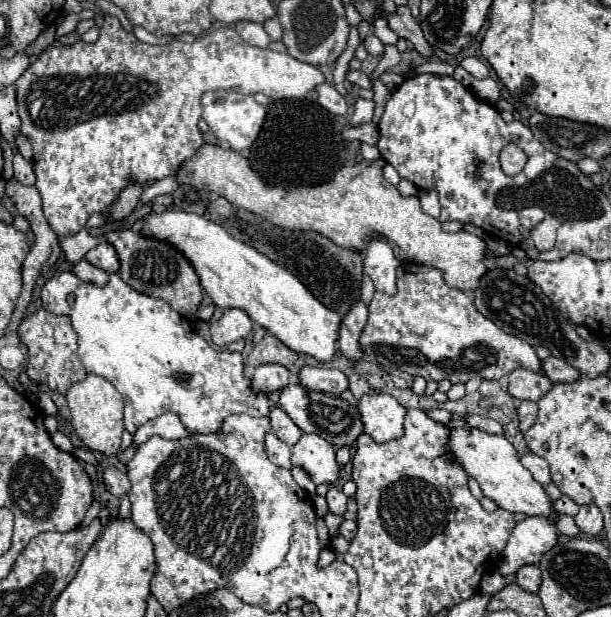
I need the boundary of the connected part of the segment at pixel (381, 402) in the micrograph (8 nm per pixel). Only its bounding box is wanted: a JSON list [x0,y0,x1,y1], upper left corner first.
[358,394,406,442]

